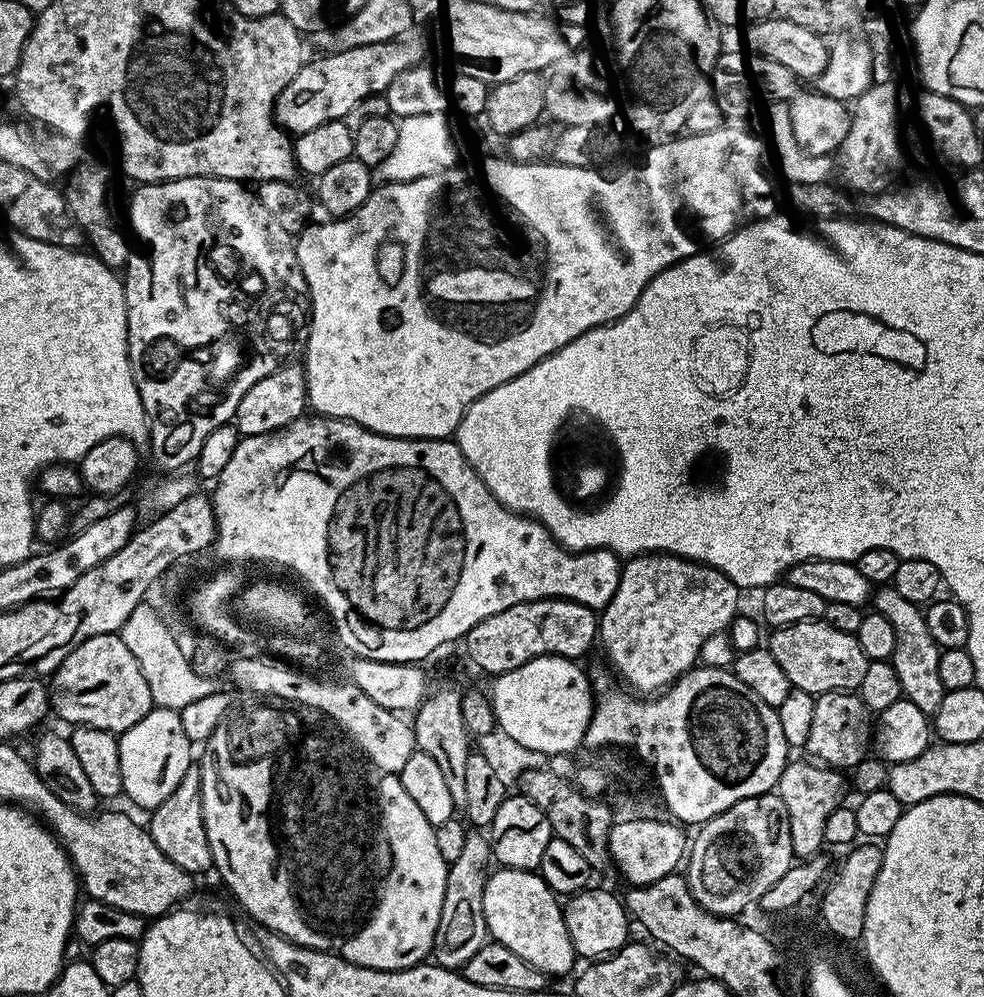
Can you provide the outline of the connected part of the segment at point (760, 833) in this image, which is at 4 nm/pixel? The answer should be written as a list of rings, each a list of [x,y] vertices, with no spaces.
[[[765,794],[746,798],[730,810],[718,814],[713,820],[699,825],[696,841],[691,841],[690,851],[686,856],[686,879],[692,896],[707,912],[716,916],[736,918],[743,908],[755,905],[768,891],[790,870],[794,863],[792,843],[790,842],[790,818],[786,814],[786,806],[779,794]]]

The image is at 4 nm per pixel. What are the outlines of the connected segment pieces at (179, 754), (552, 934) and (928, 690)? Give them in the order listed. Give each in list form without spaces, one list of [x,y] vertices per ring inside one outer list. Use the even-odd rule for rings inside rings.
[[[153,707],[134,726],[119,733],[123,795],[129,796],[140,808],[156,808],[182,782],[186,770],[193,767],[192,744],[175,708]]]
[[[501,867],[485,882],[485,926],[493,941],[509,947],[514,954],[546,977],[564,976],[578,960],[566,930],[562,904],[557,893],[535,871]]]
[[[880,586],[874,592],[874,608],[888,619],[890,626],[894,626],[896,641],[890,663],[898,674],[898,682],[902,682],[903,699],[914,703],[919,710],[927,714],[935,714],[946,691],[942,686],[942,677],[938,674],[942,649],[934,642],[930,626],[926,626],[921,605],[906,602],[906,598],[902,598],[902,594],[898,594],[898,590],[894,587]]]

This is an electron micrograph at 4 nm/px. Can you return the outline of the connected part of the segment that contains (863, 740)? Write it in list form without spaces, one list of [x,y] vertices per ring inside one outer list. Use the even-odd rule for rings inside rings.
[[[851,691],[824,692],[816,697],[814,722],[810,726],[810,738],[806,745],[807,755],[829,768],[853,770],[869,755],[873,729],[873,717],[859,695]]]

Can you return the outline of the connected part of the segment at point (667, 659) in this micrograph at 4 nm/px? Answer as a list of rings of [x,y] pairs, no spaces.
[[[650,552],[625,559],[618,590],[614,590],[614,598],[610,598],[598,616],[598,640],[601,645],[604,643],[607,663],[622,680],[624,675],[623,683],[633,684],[628,686],[637,693],[659,693],[699,661],[696,659],[711,636],[718,635],[720,631],[721,635],[731,625],[738,615],[736,607],[740,604],[740,596],[742,592],[736,583],[709,564],[697,564],[695,560],[666,552]]]

